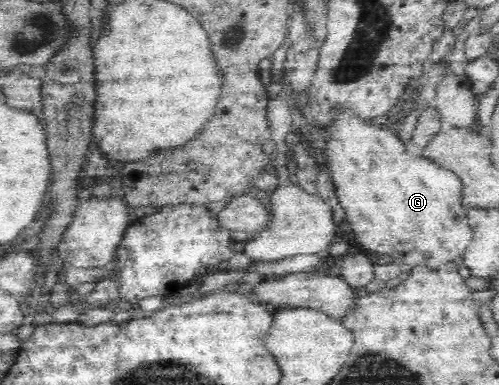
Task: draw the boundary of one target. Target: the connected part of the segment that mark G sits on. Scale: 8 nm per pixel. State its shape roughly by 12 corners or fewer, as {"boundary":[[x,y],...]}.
{"boundary":[[340,110],[326,160],[357,242],[430,269],[472,242],[462,183]]}

